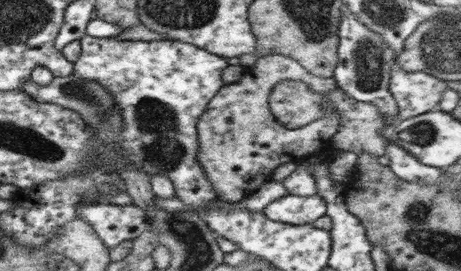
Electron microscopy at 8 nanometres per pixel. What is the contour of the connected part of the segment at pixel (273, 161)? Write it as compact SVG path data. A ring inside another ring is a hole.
M282 54L260 56L252 67L246 69L242 79L236 83L224 84L198 119L197 161L205 177L212 183L218 199L240 203L254 193L264 181L268 181L264 177L272 177L276 168L286 161L292 161L286 159L286 155L292 155L294 149L304 149L306 153L310 151L310 154L334 149L331 138L337 134L340 123L339 116L331 106L327 105L325 115L321 119L300 128L286 128L274 118L269 109L270 92L278 82L288 79L303 81L311 91L321 95L338 89L334 78L316 76L306 71L306 68L291 57ZM248 141L256 145L256 149L266 149L268 145L274 145L274 149L290 151L246 151Z

